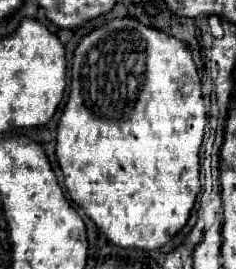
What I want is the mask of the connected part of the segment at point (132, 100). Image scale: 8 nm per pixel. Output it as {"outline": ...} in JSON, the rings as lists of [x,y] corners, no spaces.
{"outline":[[[115,18],[111,22],[103,22],[81,38],[81,42],[77,44],[75,54],[73,54],[69,100],[67,100],[67,106],[65,106],[59,126],[57,126],[57,158],[59,158],[59,166],[63,170],[65,188],[71,196],[71,200],[83,208],[83,212],[99,226],[99,230],[113,244],[123,246],[123,248],[155,250],[155,248],[161,248],[163,244],[167,244],[171,240],[171,236],[177,234],[187,224],[187,218],[195,204],[195,196],[201,188],[201,184],[199,184],[199,148],[203,142],[203,130],[205,130],[205,106],[203,106],[203,96],[201,96],[199,74],[197,74],[191,52],[187,50],[187,46],[181,40],[159,32],[157,28],[143,26],[135,18]]]}

